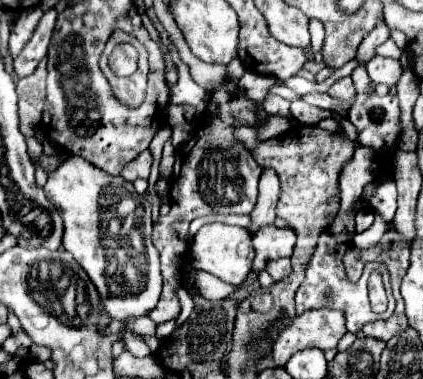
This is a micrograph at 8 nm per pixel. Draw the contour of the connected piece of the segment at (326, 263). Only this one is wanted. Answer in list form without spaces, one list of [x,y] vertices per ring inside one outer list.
[[[323,232],[319,236],[319,244],[313,252],[313,258],[309,260],[309,266],[307,266],[307,272],[305,272],[305,280],[303,284],[299,286],[297,294],[295,294],[295,302],[297,302],[297,314],[299,312],[305,312],[305,310],[311,310],[311,308],[337,308],[337,310],[343,310],[345,312],[345,318],[347,318],[347,330],[349,332],[359,332],[367,322],[373,322],[373,320],[387,320],[393,312],[391,308],[385,312],[385,314],[375,314],[369,306],[369,298],[367,298],[367,278],[371,272],[363,272],[361,280],[359,282],[349,282],[347,276],[345,276],[345,268],[343,268],[343,244],[337,244],[331,234]]]

